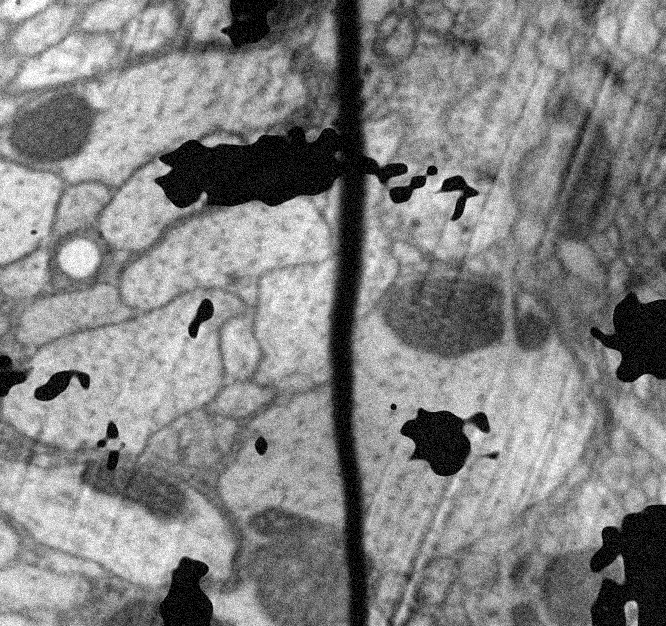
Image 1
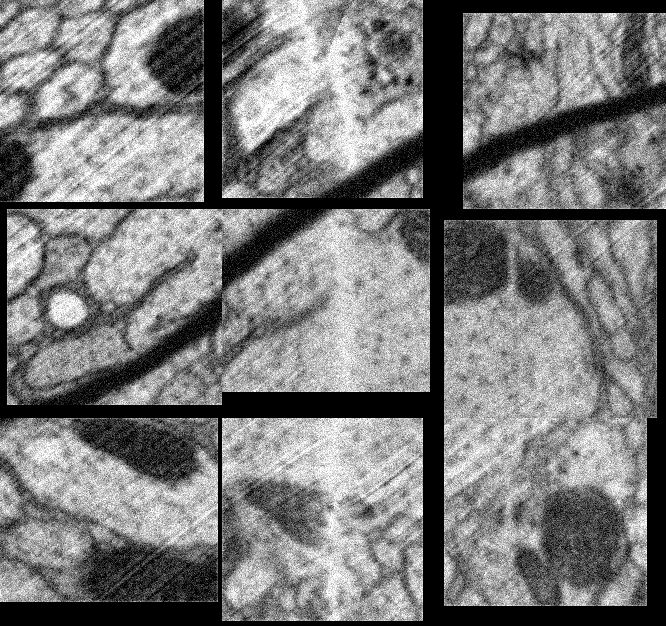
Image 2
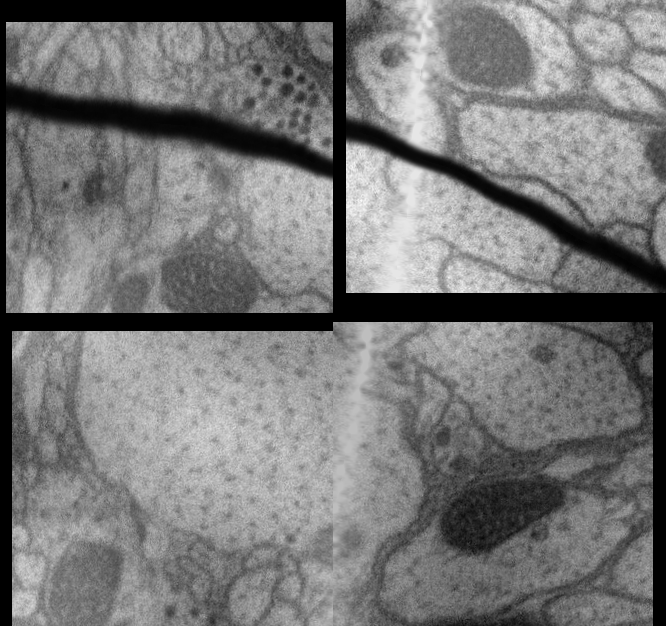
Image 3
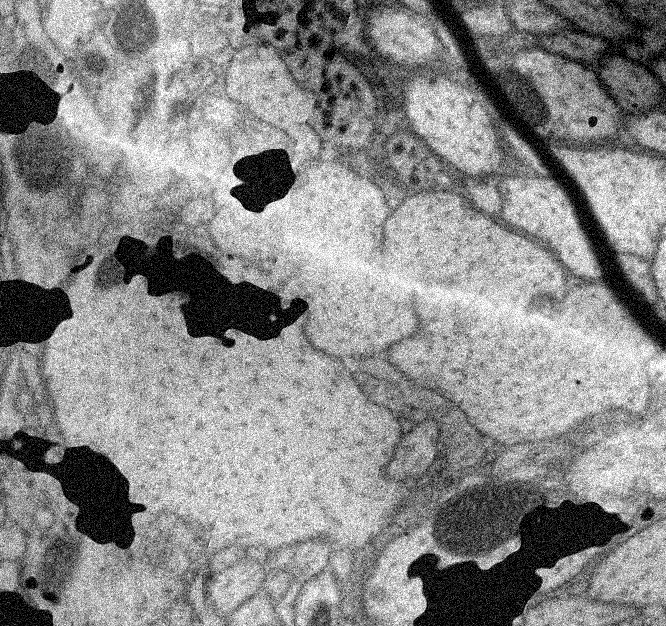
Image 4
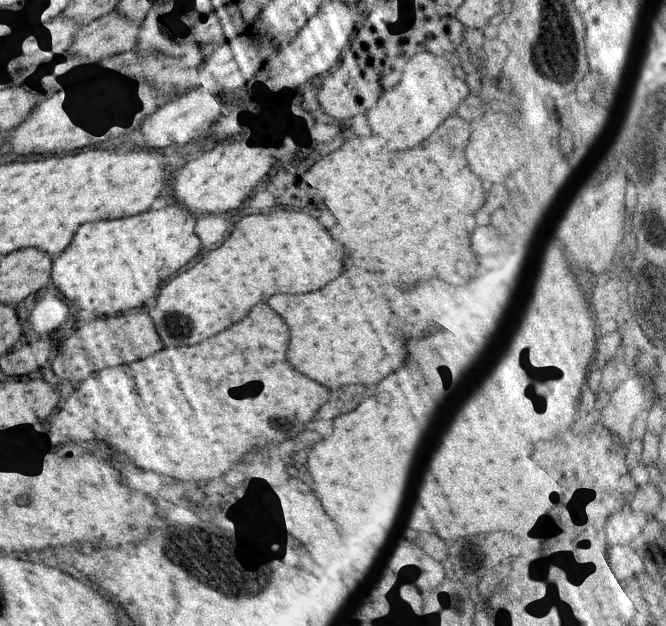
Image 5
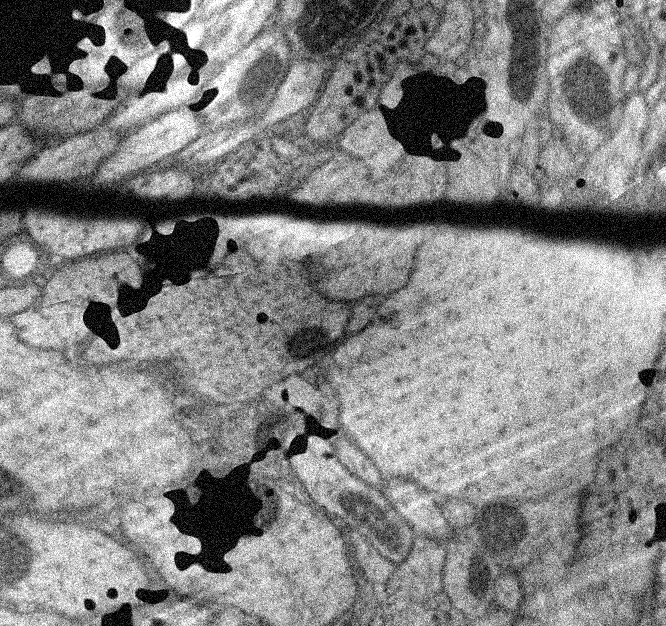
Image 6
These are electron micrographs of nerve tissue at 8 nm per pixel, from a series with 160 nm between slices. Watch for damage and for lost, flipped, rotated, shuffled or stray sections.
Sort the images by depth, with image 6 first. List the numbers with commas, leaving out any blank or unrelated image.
6, 5, 4, 3, 2, 1

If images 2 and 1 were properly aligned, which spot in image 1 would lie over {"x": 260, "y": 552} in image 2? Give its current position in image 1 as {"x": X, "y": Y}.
{"x": 292, "y": 583}

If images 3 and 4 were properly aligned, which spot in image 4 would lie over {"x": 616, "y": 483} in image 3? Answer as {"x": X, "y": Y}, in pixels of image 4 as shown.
{"x": 623, "y": 478}

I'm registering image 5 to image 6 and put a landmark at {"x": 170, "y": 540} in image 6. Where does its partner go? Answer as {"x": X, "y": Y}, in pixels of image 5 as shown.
{"x": 170, "y": 597}

